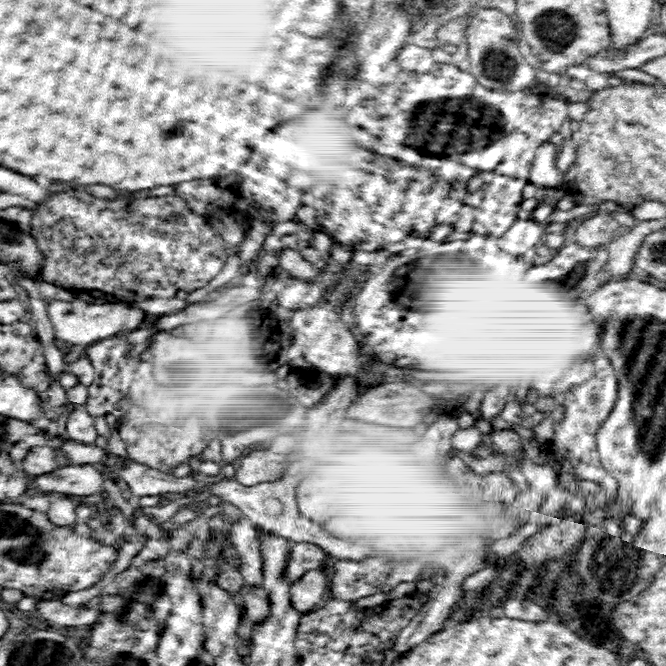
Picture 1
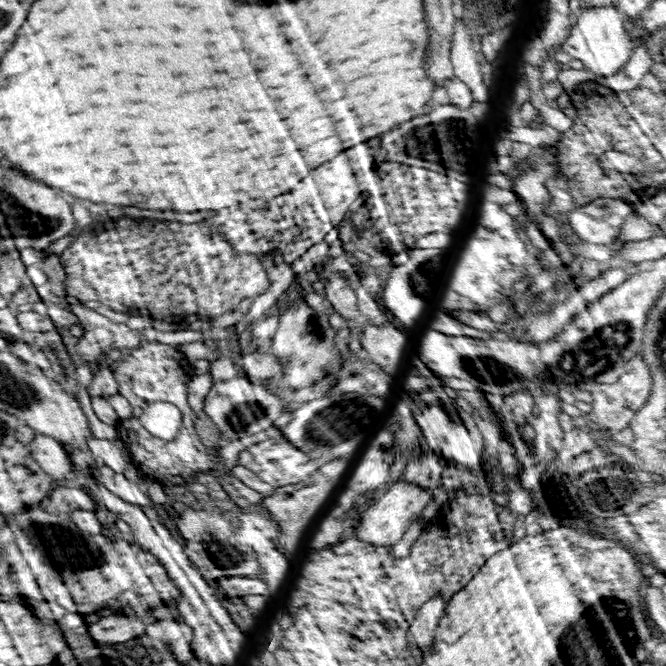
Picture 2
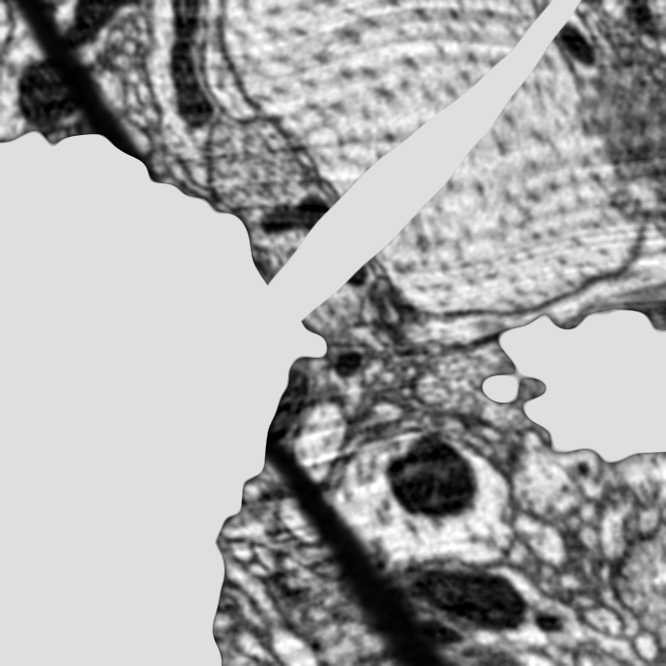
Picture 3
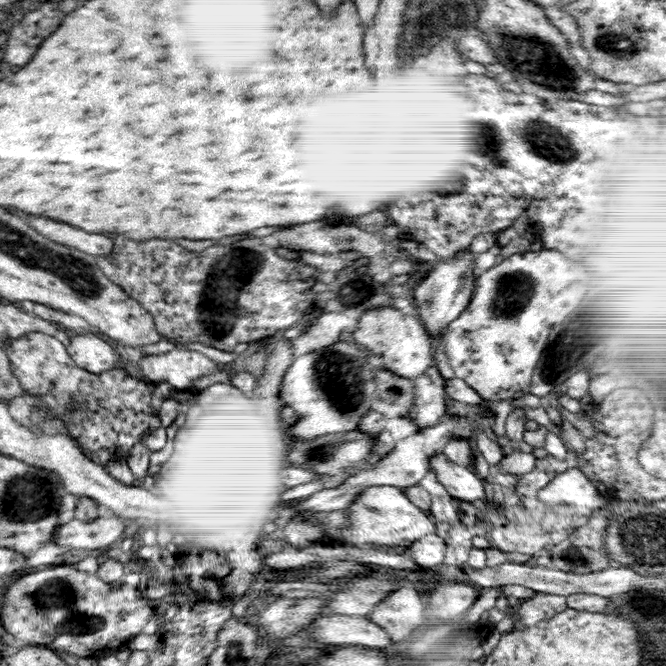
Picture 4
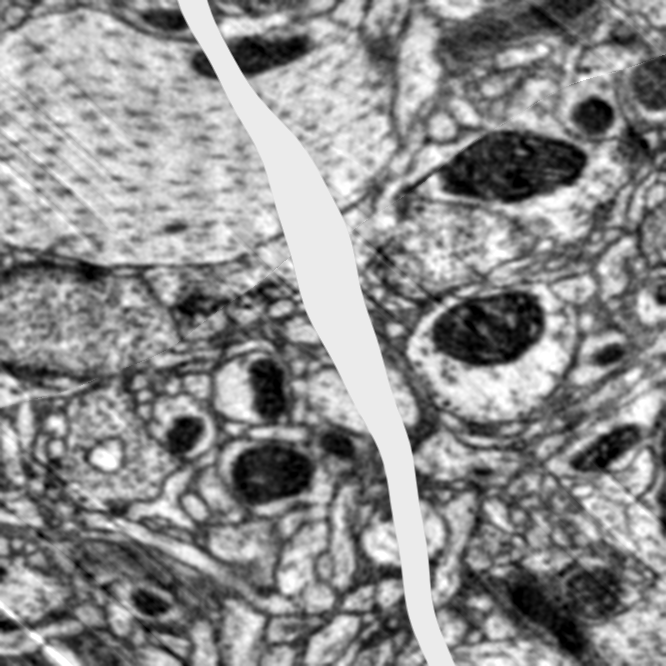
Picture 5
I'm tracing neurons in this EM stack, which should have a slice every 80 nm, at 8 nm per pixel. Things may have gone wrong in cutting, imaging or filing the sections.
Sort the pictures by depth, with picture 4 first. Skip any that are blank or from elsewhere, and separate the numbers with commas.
4, 3, 1, 5, 2

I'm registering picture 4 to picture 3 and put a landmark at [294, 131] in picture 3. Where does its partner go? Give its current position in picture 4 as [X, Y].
[145, 227]

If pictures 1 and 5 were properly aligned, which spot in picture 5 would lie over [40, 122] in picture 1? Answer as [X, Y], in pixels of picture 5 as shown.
[12, 200]

